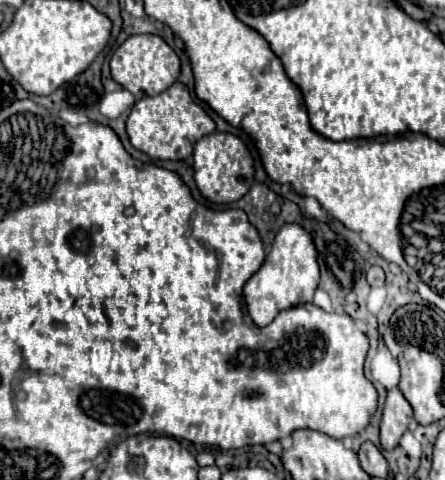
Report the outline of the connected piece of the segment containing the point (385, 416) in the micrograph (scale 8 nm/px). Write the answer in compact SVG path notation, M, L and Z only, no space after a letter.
M390 389L384 411L382 411L382 421L380 421L380 443L386 451L394 449L408 429L412 421L412 407L400 393L400 389Z

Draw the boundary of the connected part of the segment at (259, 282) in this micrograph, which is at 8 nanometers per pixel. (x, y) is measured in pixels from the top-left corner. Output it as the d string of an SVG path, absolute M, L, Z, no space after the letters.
M288 223L278 231L264 265L244 285L244 301L248 307L248 315L258 327L270 325L280 313L280 309L290 309L294 305L312 301L312 295L320 281L316 257L318 253L316 247L312 247L312 237L300 225Z

